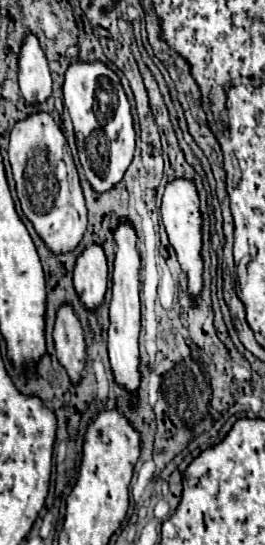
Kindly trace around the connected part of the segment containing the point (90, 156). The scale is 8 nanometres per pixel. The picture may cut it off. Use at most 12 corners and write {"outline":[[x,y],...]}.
{"outline":[[74,61],[64,105],[94,191],[122,179],[134,119],[102,61]]}

